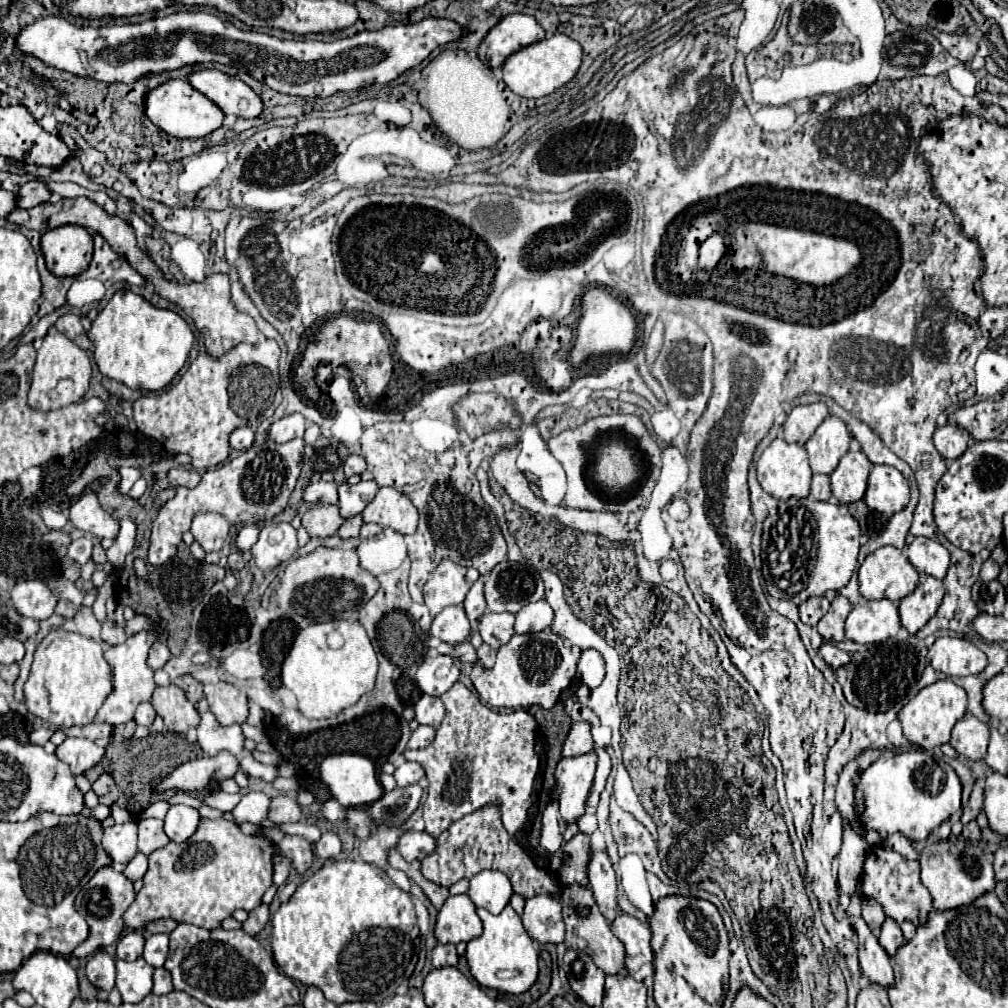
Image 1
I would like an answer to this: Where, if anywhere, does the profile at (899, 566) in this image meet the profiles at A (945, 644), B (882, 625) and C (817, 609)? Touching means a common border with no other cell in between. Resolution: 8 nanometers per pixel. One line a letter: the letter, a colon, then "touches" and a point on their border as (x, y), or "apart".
A: apart
B: touches (881, 598)
C: apart

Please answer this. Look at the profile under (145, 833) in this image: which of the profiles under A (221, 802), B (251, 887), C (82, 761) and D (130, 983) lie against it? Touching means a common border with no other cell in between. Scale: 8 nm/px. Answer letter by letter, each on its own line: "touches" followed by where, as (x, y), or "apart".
A: apart
B: touches (159, 848)
C: apart
D: apart

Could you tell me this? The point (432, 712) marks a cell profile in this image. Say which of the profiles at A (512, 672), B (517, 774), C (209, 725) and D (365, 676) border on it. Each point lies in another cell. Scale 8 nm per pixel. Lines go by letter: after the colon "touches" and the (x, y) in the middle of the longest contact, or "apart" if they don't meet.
A: apart
B: touches (444, 713)
C: apart
D: apart

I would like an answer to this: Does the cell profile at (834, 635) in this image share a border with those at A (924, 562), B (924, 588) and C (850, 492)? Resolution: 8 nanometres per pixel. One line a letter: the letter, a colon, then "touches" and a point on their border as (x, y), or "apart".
A: apart
B: apart
C: apart

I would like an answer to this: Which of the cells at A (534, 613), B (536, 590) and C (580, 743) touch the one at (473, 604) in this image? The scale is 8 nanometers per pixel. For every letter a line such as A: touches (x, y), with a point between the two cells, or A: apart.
A: apart
B: touches (484, 595)
C: apart

